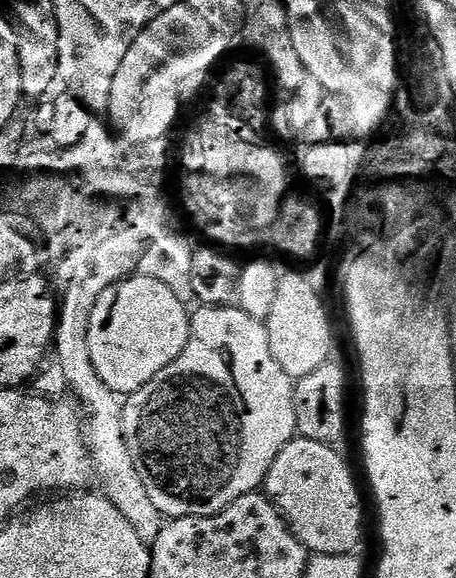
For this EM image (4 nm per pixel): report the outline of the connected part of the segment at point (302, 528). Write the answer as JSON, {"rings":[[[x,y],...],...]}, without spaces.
{"rings":[[[296,436],[282,449],[272,464],[264,483],[264,493],[286,518],[290,530],[311,555],[352,554],[362,542],[362,498],[354,483],[350,466],[337,454],[333,445]]]}

